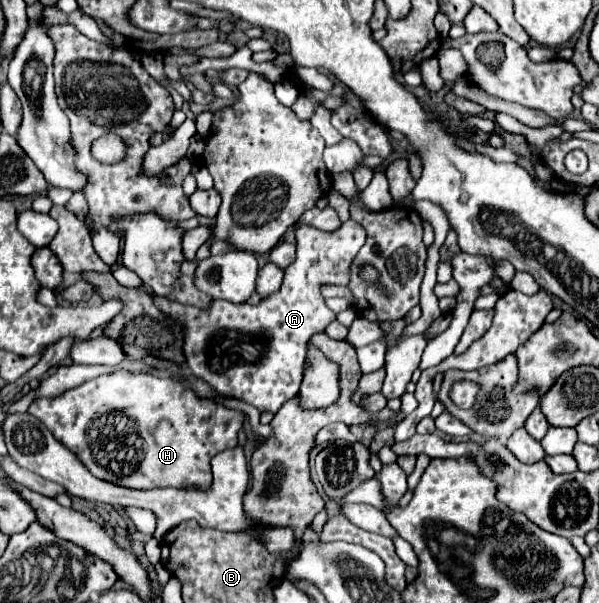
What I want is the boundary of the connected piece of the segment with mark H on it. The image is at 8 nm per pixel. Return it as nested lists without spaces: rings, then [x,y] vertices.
[[[115,371],[87,381],[75,389],[65,391],[55,399],[35,397],[29,405],[29,413],[41,419],[47,429],[71,449],[79,461],[99,479],[131,489],[155,489],[155,487],[199,487],[211,485],[209,461],[213,455],[237,447],[237,433],[243,425],[243,413],[221,407],[207,399],[199,399],[185,383],[171,377],[157,377],[151,373]]]

